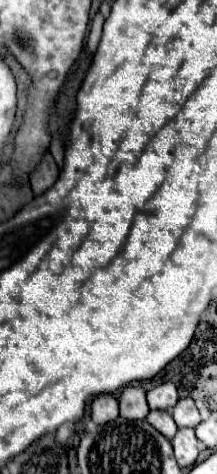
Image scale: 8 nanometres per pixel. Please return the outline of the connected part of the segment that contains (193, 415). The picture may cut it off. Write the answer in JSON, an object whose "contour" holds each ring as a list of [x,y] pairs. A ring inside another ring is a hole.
{"contour":[[[179,399],[177,405],[173,407],[173,419],[177,427],[197,427],[201,417],[193,399]]]}

